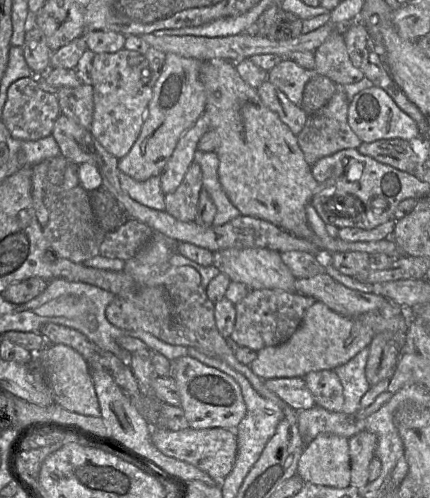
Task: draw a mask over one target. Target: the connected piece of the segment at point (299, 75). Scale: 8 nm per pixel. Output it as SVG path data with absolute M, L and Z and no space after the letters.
M283 59L268 71L268 79L294 104L301 105L306 83L314 76L314 70L304 69L291 59Z

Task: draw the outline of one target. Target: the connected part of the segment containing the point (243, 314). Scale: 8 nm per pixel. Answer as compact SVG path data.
M251 290L235 304L235 324L230 340L238 346L248 347L256 352L287 341L298 329L306 310L317 302L314 298L299 293L279 290Z

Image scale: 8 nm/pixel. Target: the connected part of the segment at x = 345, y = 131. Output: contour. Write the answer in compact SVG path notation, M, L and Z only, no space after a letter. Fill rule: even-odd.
M337 85L330 101L321 109L307 116L301 132L296 135L297 143L304 155L305 161L312 166L319 159L335 154L343 149L357 149L362 141L348 124L349 100L343 90L344 85Z

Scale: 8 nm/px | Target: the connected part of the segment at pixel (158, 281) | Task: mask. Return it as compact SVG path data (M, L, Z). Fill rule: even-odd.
M133 257L125 261L123 272L130 275L137 284L136 294L127 298L115 296L107 306L105 316L113 326L131 331L142 330L167 344L193 347L209 357L220 359L244 375L262 397L275 402L284 411L288 405L265 386L264 380L254 374L249 365L244 365L235 358L233 347L218 332L214 318L214 304L208 299L206 290L201 284L201 277L195 269L172 266L169 262L147 265Z

